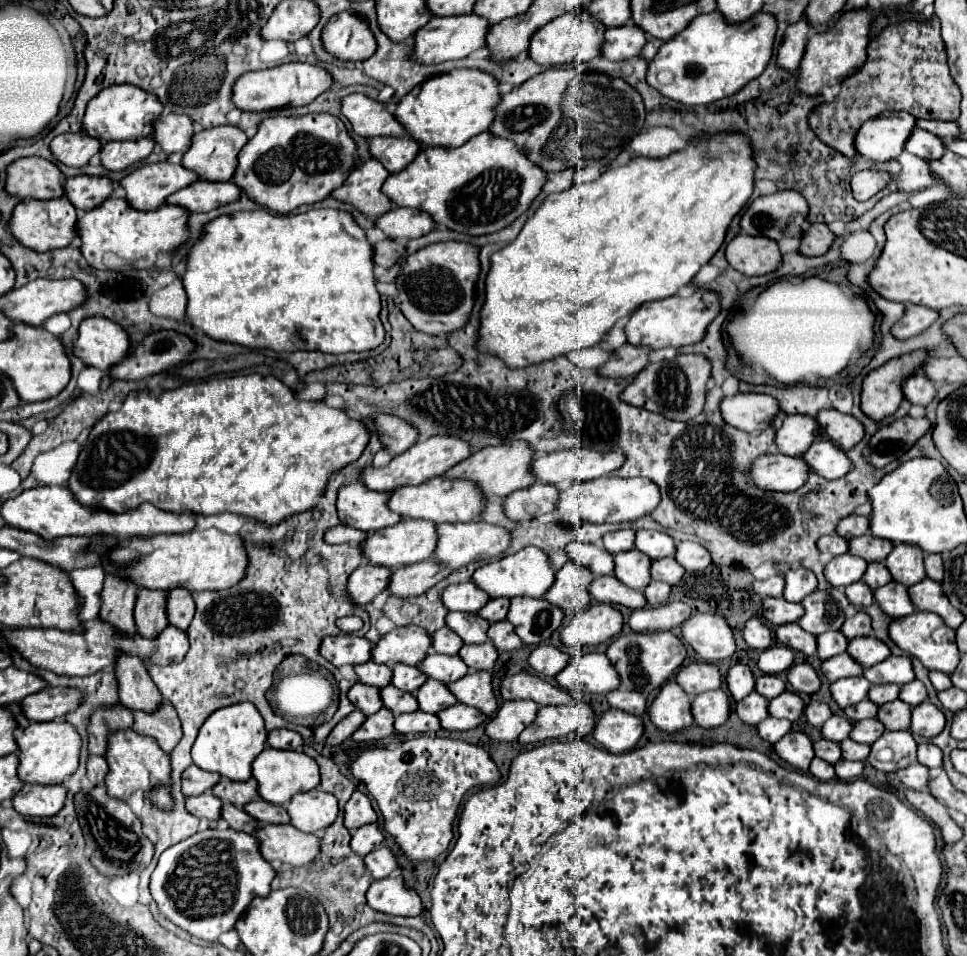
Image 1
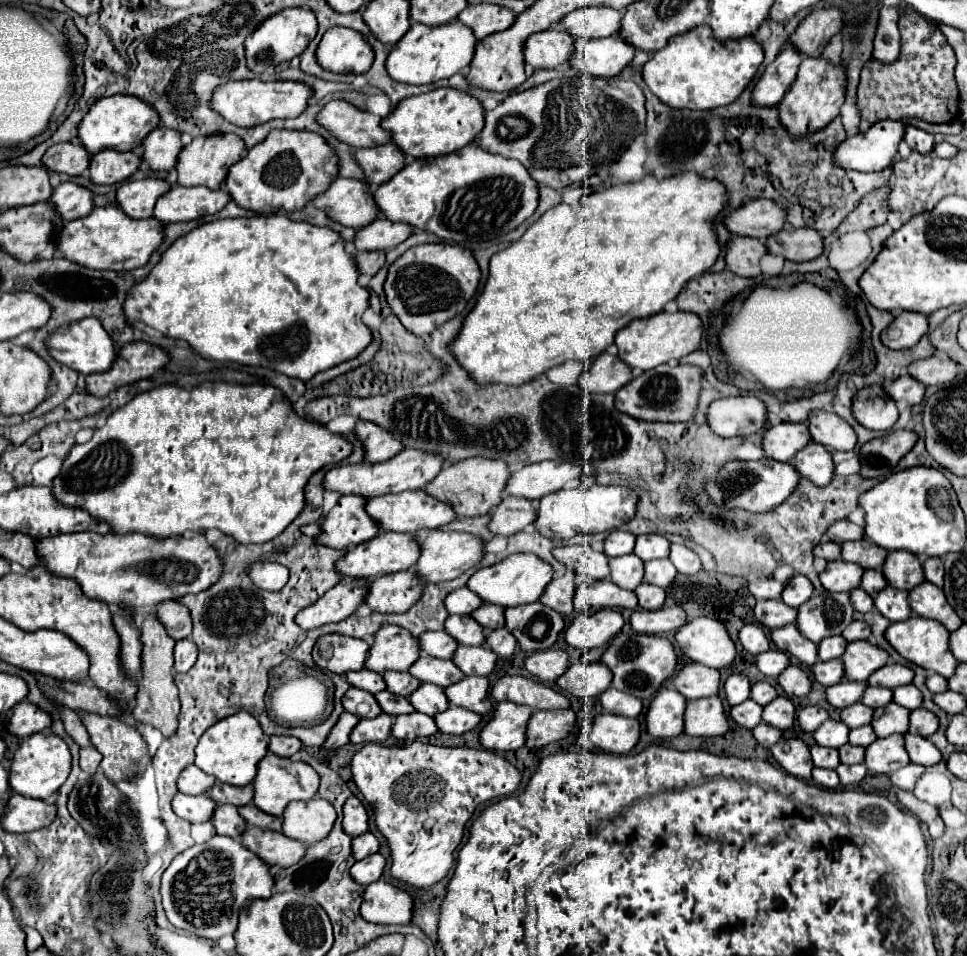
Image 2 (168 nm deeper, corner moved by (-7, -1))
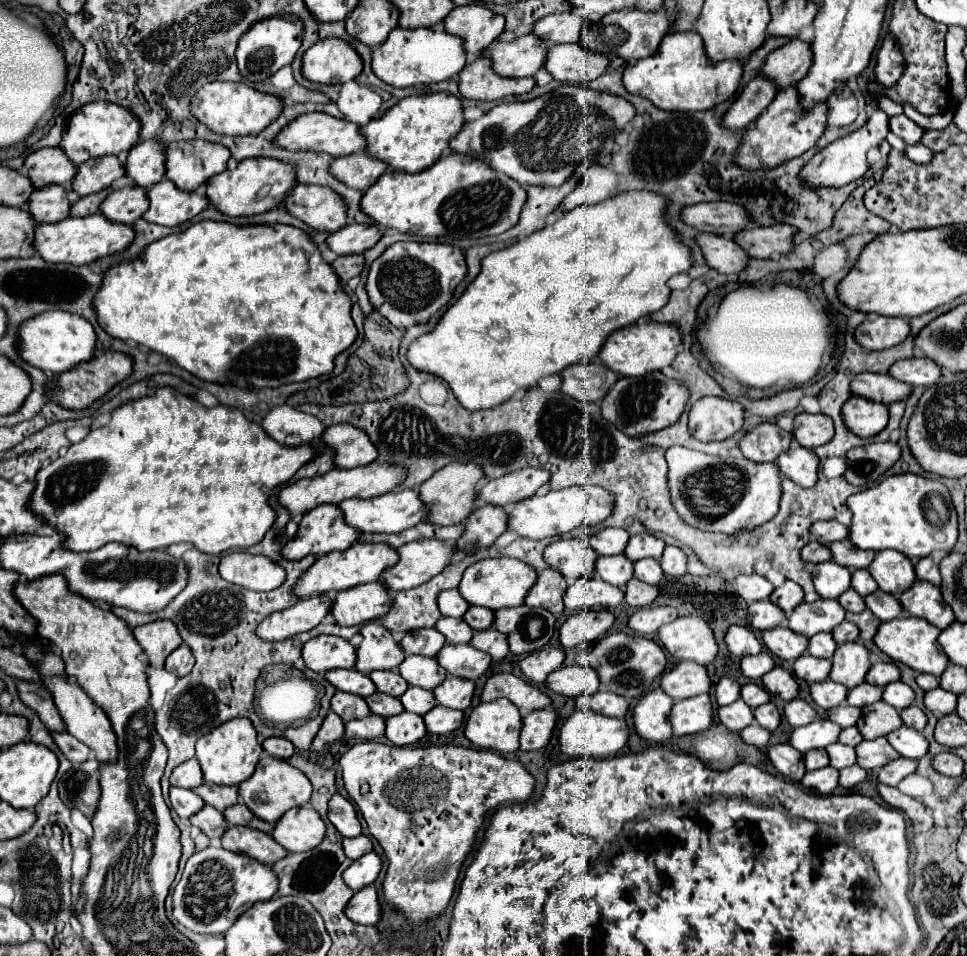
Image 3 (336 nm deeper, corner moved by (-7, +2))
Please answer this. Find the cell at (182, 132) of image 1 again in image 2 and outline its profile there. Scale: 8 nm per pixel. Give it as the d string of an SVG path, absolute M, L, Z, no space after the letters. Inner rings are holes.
M156 127L142 143L144 161L148 161L150 167L156 171L168 171L168 169L176 167L178 155L184 147L180 135L182 133L178 129Z

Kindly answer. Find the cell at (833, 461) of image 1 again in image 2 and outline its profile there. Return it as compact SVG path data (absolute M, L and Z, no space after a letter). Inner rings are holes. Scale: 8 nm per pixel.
M814 441L796 453L794 467L800 475L804 475L806 479L810 479L820 487L828 485L834 479L834 471L836 471L836 465L832 461L832 451Z

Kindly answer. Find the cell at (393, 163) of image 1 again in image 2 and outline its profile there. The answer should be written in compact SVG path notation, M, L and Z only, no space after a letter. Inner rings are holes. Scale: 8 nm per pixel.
M394 143L356 149L354 159L364 169L364 175L372 185L386 183L406 165L406 155L402 155Z

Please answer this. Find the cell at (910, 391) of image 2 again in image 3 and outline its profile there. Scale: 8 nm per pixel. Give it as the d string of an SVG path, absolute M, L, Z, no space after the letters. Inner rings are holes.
M860 374L850 384L852 396L862 396L872 402L880 404L892 404L906 396L910 396L912 388L908 384L900 384L898 380L892 380L888 374Z

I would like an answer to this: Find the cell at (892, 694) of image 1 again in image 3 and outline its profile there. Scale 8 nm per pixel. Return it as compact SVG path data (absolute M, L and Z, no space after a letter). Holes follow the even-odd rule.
M868 682L852 688L852 690L848 692L848 698L846 698L846 702L848 702L850 706L856 706L856 708L864 708L864 706L874 704L874 702L878 702L878 700L882 700L882 688L880 688L880 686L872 686L872 684L868 684Z

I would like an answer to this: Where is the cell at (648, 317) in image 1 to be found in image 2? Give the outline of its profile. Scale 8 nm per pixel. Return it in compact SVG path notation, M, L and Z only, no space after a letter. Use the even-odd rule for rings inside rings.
M660 311L656 315L636 319L628 327L620 329L616 333L614 343L618 345L618 357L626 361L632 369L642 369L648 371L650 367L668 363L672 359L682 359L684 355L696 351L700 347L702 339L702 321L696 313L690 311L676 311L676 313L666 313Z

